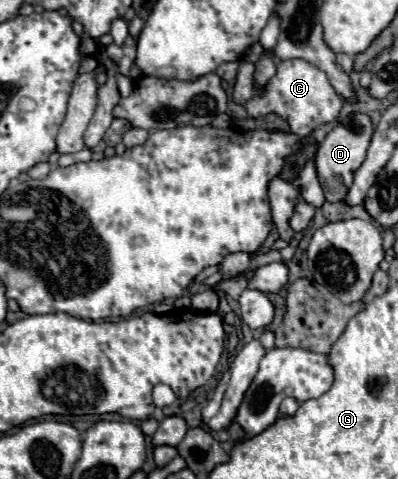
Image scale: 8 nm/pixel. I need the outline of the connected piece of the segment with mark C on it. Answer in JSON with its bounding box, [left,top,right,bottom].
[246,59,344,137]

